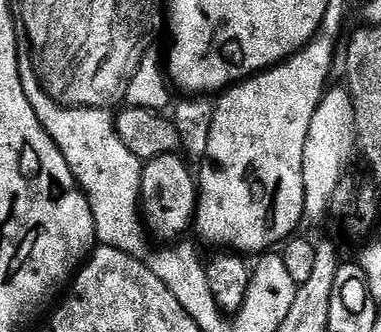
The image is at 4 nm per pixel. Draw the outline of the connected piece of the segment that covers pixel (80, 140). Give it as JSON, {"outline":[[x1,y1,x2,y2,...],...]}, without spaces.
{"outline":[[24,37,18,40,18,60,20,81,24,85,24,97,28,97,28,105,32,105,48,137,52,137,60,153,64,153,68,169,72,169,75,181,90,202,97,242,101,246,115,247,129,255,141,256,146,247,146,239,148,240,144,219,140,214,144,186,143,160,136,158,128,145,120,141,115,116,109,115,106,107,64,107,42,88,38,72,34,70,30,43]]}

